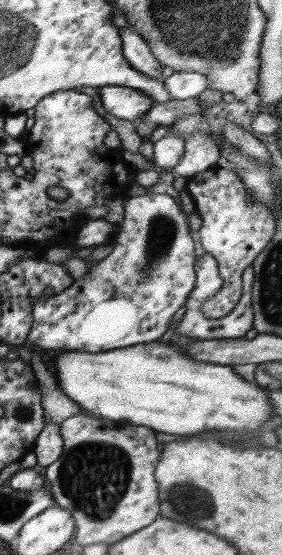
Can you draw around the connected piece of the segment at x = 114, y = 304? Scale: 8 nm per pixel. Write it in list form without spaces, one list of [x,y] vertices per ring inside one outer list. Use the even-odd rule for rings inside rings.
[[[166,194],[126,196],[124,220],[111,237],[112,252],[61,293],[32,300],[33,325],[25,341],[44,349],[100,353],[157,340],[195,287],[194,241],[180,203]]]

